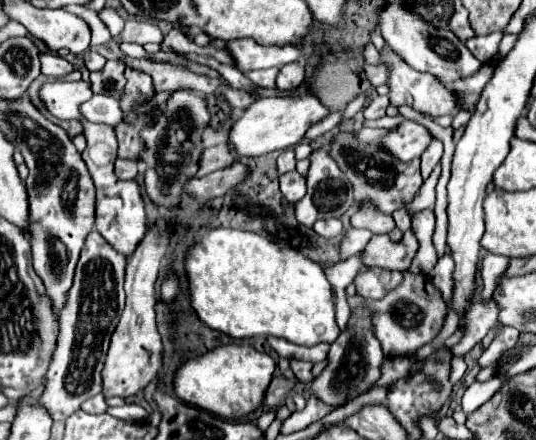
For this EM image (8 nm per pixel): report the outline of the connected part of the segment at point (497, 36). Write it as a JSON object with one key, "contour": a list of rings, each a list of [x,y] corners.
{"contour":[[[489,33],[485,37],[473,37],[469,41],[465,41],[467,49],[481,61],[481,63],[489,63],[493,61],[493,57],[497,55],[497,47],[501,41],[503,33]]]}

